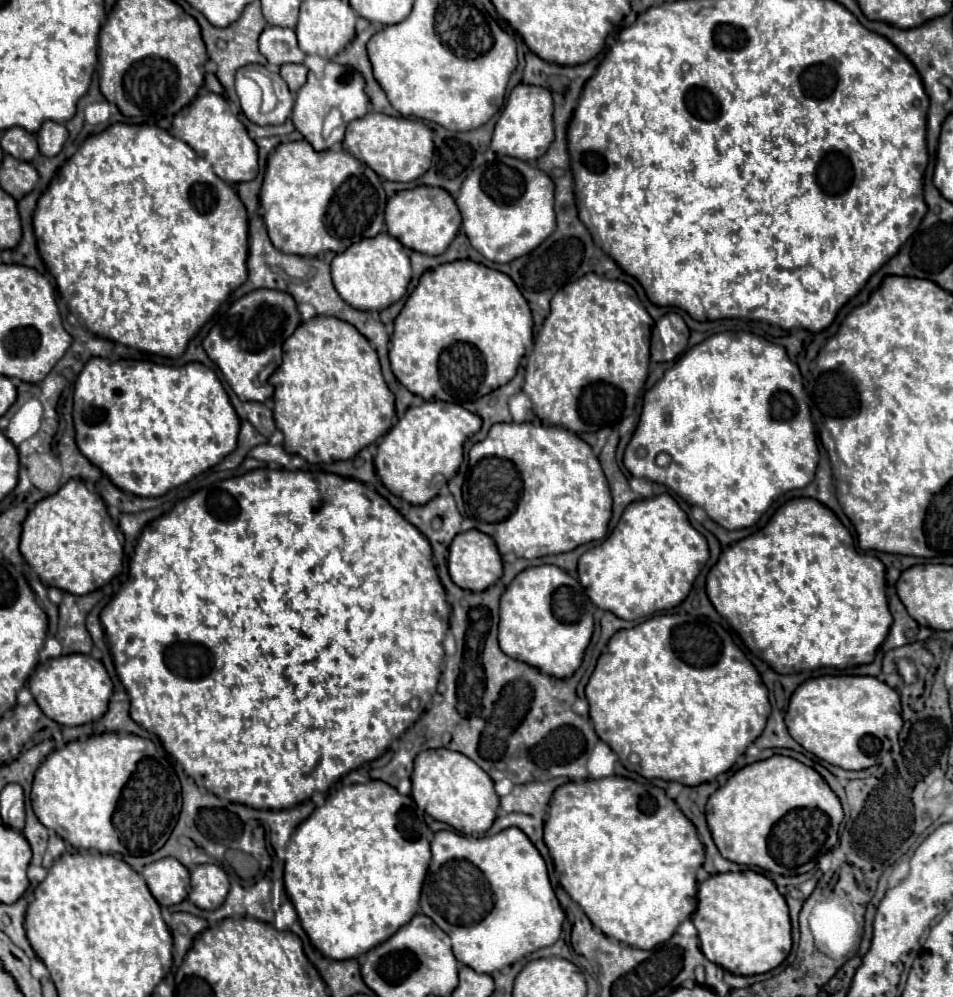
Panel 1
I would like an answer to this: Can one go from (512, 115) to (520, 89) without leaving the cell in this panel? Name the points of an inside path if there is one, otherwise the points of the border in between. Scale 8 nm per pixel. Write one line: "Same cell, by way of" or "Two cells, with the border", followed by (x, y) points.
Same cell, by way of (521, 103)

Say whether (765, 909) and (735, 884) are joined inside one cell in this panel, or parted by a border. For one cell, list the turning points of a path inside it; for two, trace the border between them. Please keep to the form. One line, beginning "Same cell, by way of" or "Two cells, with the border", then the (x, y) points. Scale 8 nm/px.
Same cell, by way of (768, 904)

